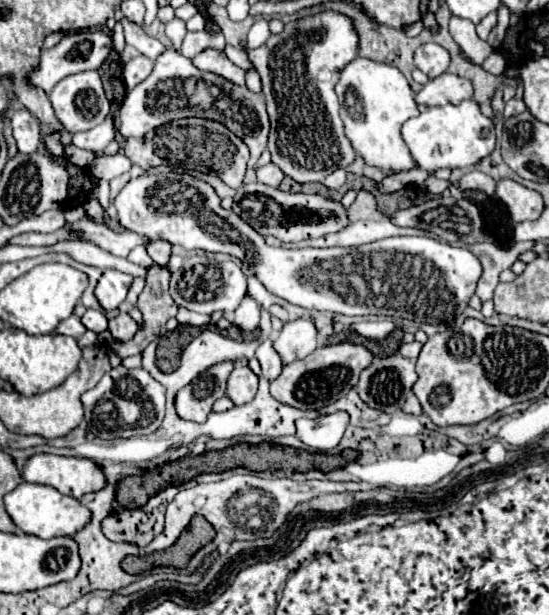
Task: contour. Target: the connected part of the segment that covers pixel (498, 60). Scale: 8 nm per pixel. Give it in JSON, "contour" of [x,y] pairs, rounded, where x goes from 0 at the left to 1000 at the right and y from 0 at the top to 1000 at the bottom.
{"contour":[[[905,83],[896,85],[896,88],[878,104],[878,111],[883,115],[902,124],[913,122],[922,107],[922,96]]]}

